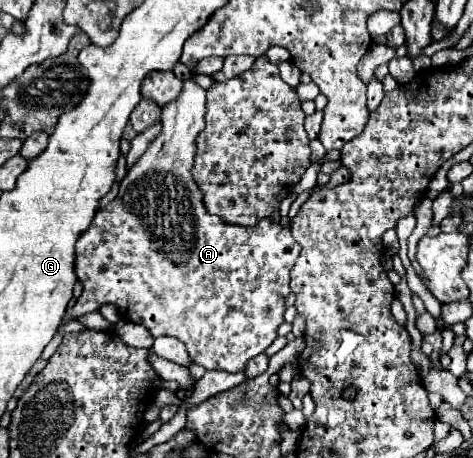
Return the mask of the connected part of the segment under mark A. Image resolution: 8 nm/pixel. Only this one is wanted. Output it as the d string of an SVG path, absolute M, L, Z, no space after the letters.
M187 78L183 82L181 94L175 100L171 100L167 106L163 106L161 126L163 126L161 134L149 144L145 154L137 160L137 164L121 180L117 198L95 214L91 226L77 240L75 274L77 274L77 280L83 284L83 294L77 298L75 306L67 308L63 323L75 320L81 314L99 310L103 304L109 302L109 304L115 304L119 308L123 318L147 326L149 332L153 334L153 338L157 338L157 336L175 336L175 338L179 338L187 346L187 352L189 352L189 356L195 364L201 364L207 370L217 370L219 368L219 370L227 370L227 372L241 372L249 358L255 358L257 354L261 354L277 338L277 328L283 322L285 298L289 296L289 272L295 266L295 260L299 256L299 244L293 240L289 228L283 228L281 224L275 224L269 218L267 220L263 218L255 226L245 228L245 226L225 224L225 222L221 222L221 218L215 218L215 216L207 214L207 210L203 206L203 194L199 192L199 188L195 186L195 180L191 178L191 166L193 166L193 156L195 156L195 138L205 126L205 90L193 78Z

